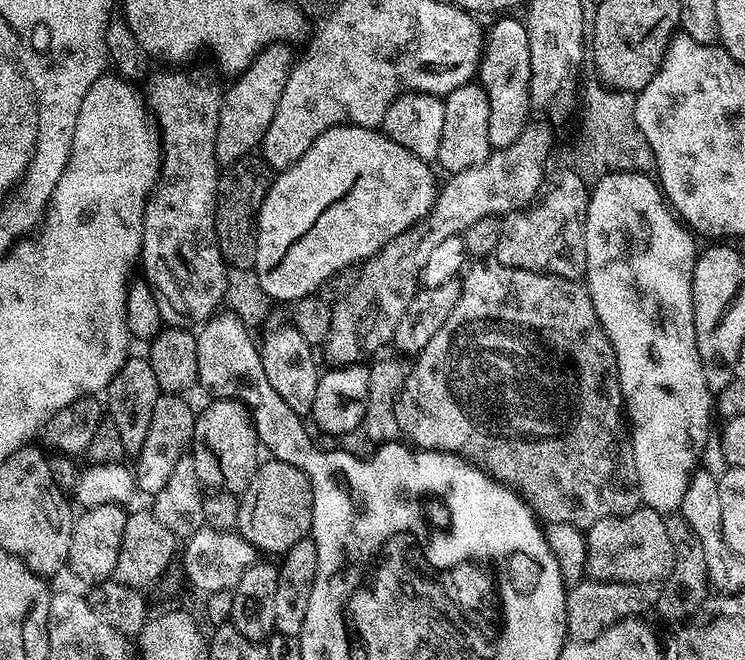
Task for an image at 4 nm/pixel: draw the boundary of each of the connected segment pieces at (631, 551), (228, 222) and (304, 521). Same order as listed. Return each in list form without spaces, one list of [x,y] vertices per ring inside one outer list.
[[[647,506],[625,516],[611,516],[594,522],[594,526],[586,529],[586,537],[586,572],[593,580],[659,585],[674,570],[674,545],[670,542],[670,534],[666,534],[666,519]]]
[[[249,154],[238,158],[232,164],[223,165],[220,181],[216,187],[216,245],[220,247],[220,253],[224,259],[225,265],[229,269],[232,268],[248,268],[248,270],[255,269],[256,267],[256,255],[258,254],[258,238],[256,237],[256,222],[260,219],[260,208],[264,205],[264,199],[266,194],[272,188],[272,181],[274,179],[274,170],[272,167],[265,162],[263,155],[260,154]]]
[[[271,458],[265,459],[250,478],[246,490],[239,493],[238,497],[235,531],[246,537],[261,553],[277,552],[277,554],[283,554],[290,550],[290,546],[294,546],[294,542],[305,539],[311,533],[312,483],[309,482],[306,473],[290,466],[290,462],[282,462]]]

